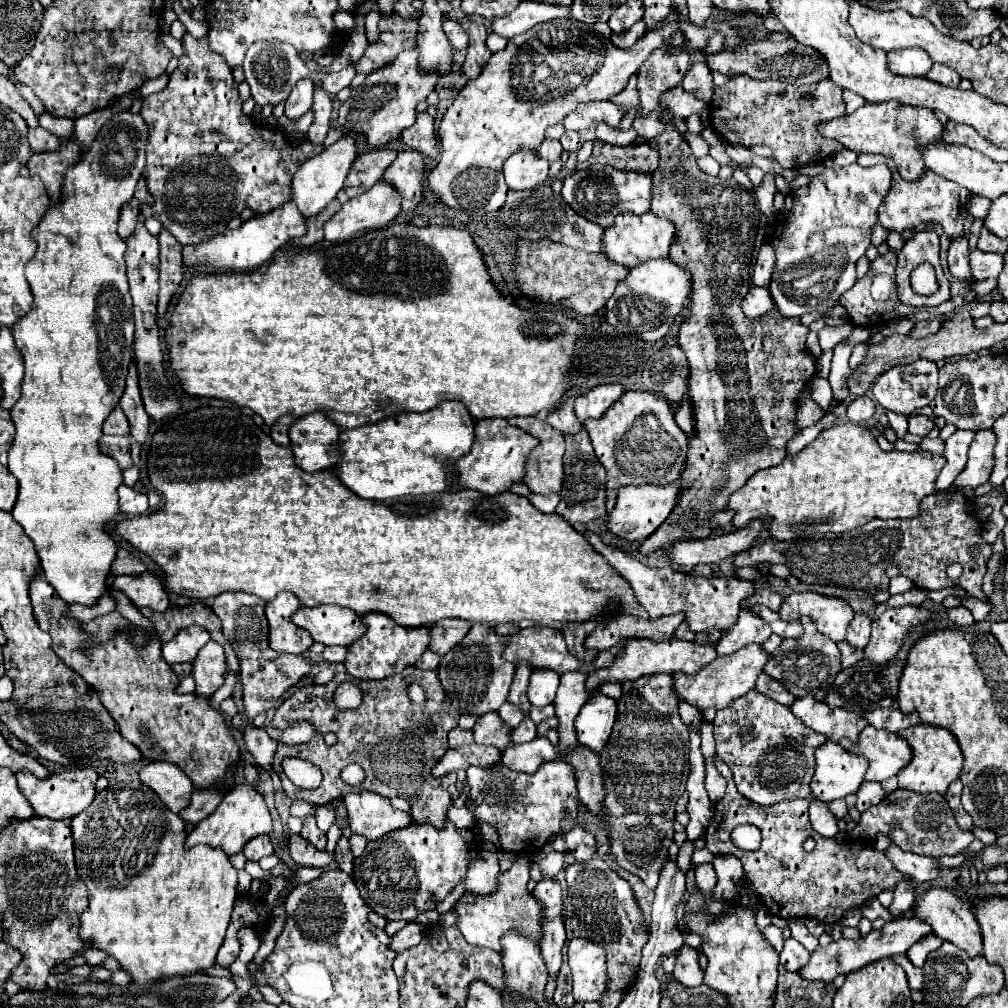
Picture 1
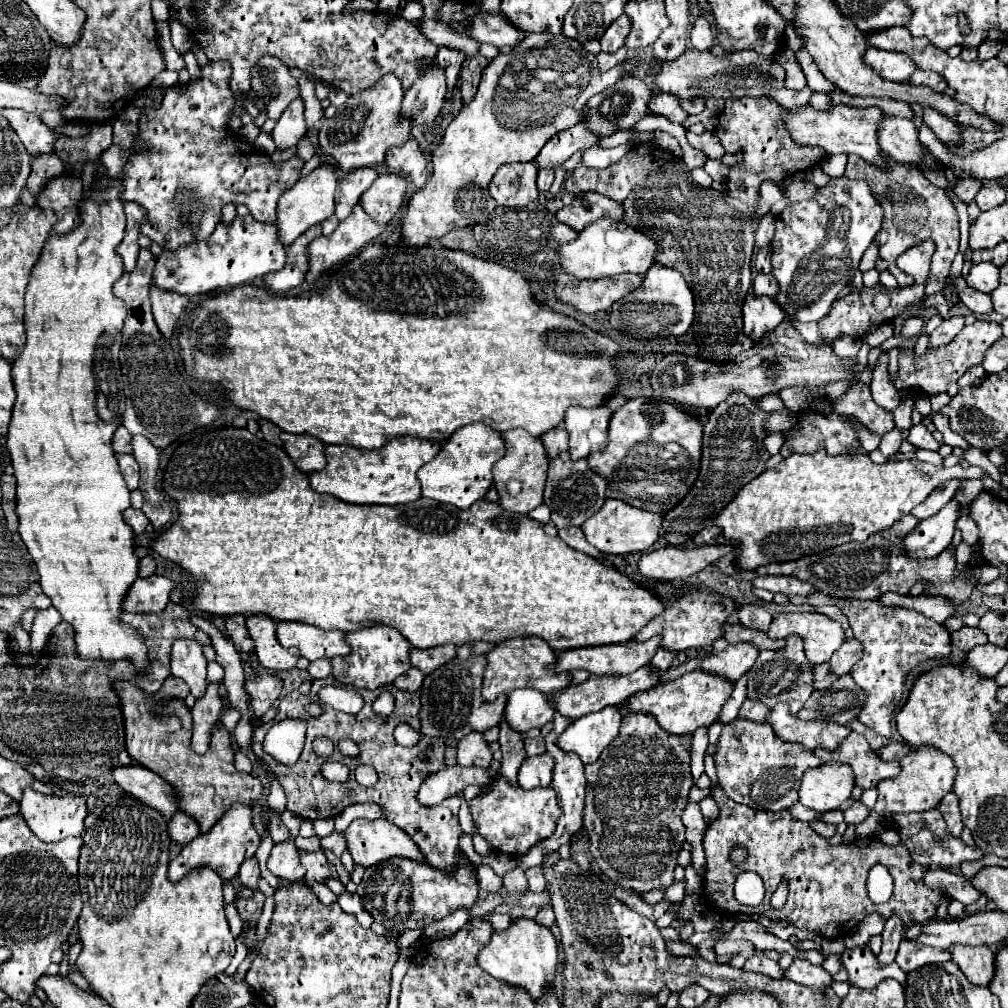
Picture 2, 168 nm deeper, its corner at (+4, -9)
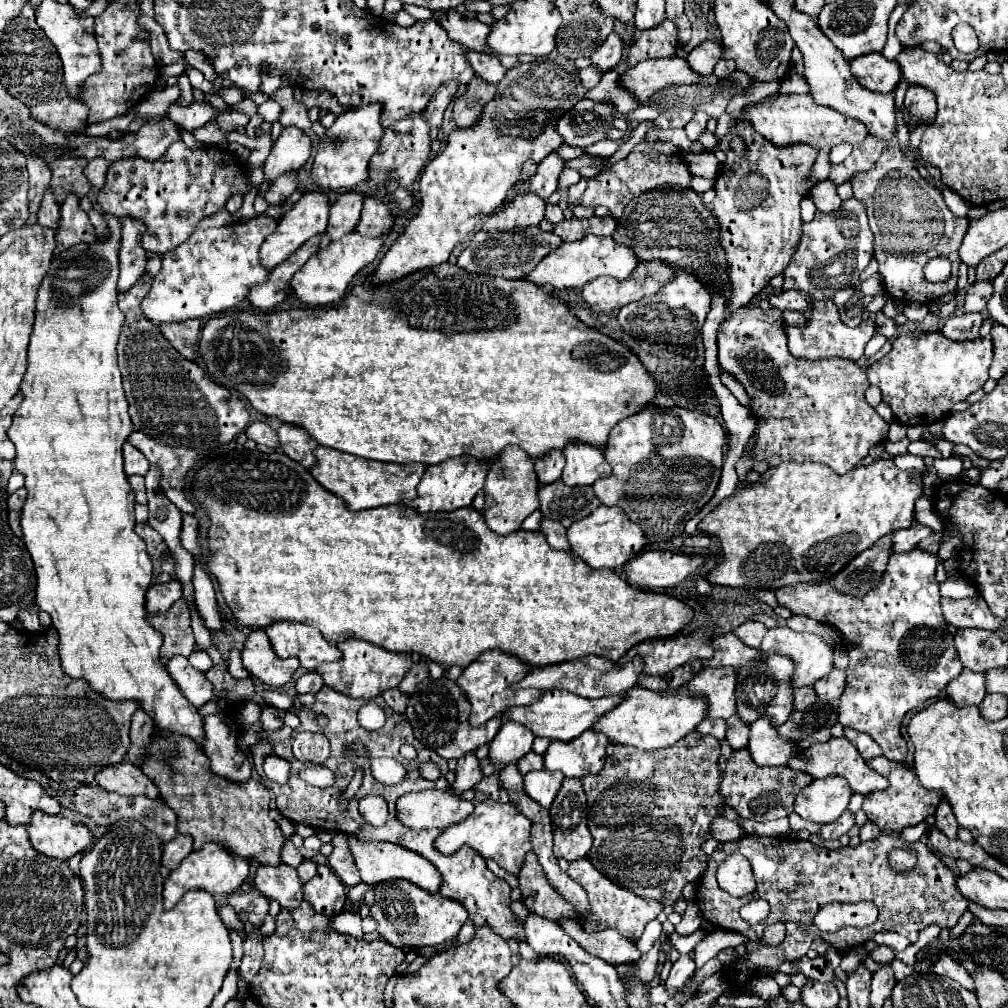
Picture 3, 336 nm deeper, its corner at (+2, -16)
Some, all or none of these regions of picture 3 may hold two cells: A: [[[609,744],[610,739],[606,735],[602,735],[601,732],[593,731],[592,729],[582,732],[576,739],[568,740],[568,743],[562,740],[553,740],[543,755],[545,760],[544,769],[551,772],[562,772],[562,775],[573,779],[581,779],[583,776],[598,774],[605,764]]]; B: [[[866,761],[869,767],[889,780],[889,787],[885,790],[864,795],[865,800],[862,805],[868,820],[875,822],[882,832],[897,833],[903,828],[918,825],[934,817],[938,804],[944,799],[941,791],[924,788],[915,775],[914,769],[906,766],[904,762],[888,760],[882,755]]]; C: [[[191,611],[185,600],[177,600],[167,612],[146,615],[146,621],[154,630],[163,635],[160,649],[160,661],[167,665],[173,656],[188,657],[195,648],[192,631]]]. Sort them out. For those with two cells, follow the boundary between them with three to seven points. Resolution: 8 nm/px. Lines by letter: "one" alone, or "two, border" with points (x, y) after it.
A: one
B: one
C: one

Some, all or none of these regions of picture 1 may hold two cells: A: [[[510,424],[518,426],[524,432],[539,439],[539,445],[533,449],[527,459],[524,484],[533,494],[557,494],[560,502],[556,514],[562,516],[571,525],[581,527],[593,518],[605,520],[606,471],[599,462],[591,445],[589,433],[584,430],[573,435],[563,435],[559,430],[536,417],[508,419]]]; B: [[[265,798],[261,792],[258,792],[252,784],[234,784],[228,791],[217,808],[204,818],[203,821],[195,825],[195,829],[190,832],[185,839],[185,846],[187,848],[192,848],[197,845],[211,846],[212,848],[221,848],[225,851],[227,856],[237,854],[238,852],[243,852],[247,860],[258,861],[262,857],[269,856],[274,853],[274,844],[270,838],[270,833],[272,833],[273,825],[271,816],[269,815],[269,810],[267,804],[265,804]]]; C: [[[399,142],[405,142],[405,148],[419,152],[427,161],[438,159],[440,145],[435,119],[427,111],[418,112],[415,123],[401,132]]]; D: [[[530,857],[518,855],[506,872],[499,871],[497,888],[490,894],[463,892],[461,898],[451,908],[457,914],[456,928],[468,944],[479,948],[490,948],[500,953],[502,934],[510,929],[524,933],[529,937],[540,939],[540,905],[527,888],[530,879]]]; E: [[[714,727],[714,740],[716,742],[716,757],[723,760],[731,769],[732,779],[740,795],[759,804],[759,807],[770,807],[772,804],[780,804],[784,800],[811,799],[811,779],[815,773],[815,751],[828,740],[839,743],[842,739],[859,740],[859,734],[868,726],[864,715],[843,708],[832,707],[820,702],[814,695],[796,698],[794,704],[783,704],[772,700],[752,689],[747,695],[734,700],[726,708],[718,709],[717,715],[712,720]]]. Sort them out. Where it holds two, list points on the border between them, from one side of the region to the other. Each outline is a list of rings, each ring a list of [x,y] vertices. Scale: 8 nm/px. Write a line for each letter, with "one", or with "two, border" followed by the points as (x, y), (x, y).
A: two, border (565, 435), (566, 447), (562, 457), (564, 478), (558, 494)
B: two, border (269, 835), (255, 835), (244, 845), (242, 851)
C: one
D: one
E: two, border (790, 707), (802, 721), (827, 738)

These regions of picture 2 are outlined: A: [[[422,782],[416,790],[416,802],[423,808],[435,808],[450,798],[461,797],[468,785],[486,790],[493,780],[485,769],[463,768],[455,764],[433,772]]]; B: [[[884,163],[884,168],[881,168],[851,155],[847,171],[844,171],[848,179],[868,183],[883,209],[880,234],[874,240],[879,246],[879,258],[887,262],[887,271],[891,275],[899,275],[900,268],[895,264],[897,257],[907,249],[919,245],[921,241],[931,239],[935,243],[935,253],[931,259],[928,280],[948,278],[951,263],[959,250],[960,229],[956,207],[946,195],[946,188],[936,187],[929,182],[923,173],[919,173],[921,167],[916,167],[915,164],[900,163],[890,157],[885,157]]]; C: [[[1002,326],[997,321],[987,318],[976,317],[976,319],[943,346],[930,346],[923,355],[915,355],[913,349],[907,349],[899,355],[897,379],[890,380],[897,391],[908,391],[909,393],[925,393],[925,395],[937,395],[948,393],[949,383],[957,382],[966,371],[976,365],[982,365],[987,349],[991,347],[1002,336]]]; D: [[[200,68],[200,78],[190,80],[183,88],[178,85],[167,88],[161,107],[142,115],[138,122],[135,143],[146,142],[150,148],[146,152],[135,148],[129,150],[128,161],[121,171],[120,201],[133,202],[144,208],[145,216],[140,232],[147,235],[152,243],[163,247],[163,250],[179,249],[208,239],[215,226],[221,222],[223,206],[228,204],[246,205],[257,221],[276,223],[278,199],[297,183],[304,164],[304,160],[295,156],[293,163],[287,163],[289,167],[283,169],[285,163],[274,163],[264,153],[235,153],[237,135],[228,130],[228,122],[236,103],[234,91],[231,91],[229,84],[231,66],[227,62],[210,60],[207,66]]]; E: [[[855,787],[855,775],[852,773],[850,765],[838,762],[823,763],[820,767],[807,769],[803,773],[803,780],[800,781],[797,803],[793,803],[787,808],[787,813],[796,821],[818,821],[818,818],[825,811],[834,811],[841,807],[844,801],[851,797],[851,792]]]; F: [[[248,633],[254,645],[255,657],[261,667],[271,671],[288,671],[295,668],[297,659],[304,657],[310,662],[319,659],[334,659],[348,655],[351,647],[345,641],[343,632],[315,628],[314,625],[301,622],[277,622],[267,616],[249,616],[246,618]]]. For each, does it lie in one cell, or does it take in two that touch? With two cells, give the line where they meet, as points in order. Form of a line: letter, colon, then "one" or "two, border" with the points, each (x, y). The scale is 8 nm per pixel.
A: one
B: one
C: one
D: one
E: two, border (797, 802), (809, 809), (820, 814)
F: two, border (278, 622), (275, 630), (278, 642), (284, 648), (294, 647), (300, 656)

